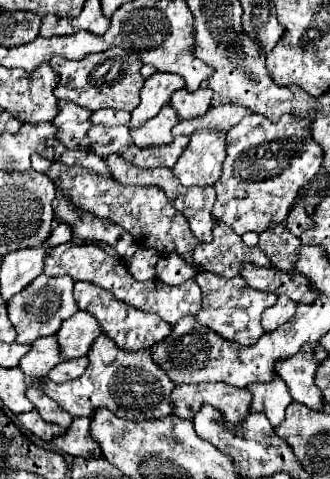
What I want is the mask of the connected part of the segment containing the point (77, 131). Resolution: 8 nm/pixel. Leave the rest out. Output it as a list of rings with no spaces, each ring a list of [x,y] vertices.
[[[59,100],[59,114],[53,120],[53,124],[57,126],[57,140],[67,148],[87,148],[87,130],[91,128],[89,116],[89,110]]]

